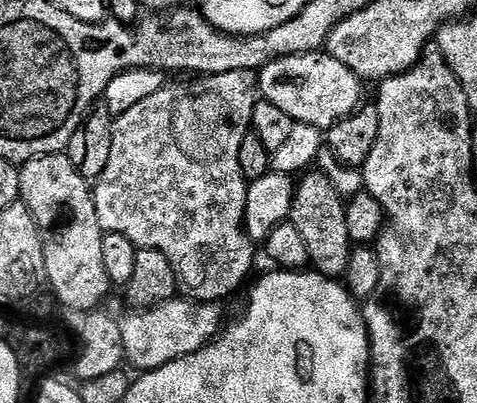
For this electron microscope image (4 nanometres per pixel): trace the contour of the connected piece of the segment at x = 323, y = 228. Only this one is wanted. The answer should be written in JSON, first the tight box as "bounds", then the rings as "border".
{"bounds":[289,170,352,280],"border":[[[311,170],[297,180],[289,222],[296,225],[296,230],[304,237],[304,245],[308,245],[309,266],[324,277],[341,280],[348,269],[352,250],[348,237],[346,203],[329,177],[320,170]]]}

